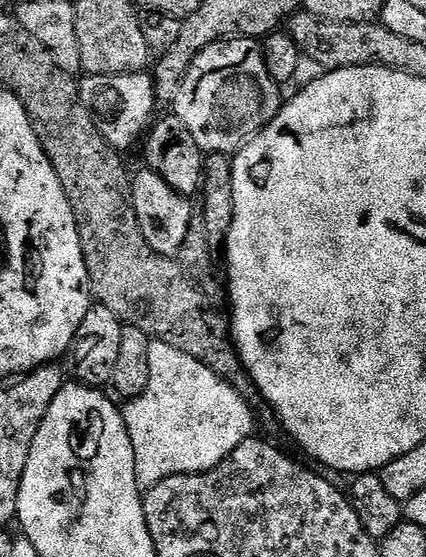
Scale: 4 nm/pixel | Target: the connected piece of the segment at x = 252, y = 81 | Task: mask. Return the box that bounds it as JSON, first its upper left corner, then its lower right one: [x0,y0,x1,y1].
[174,37,282,155]

